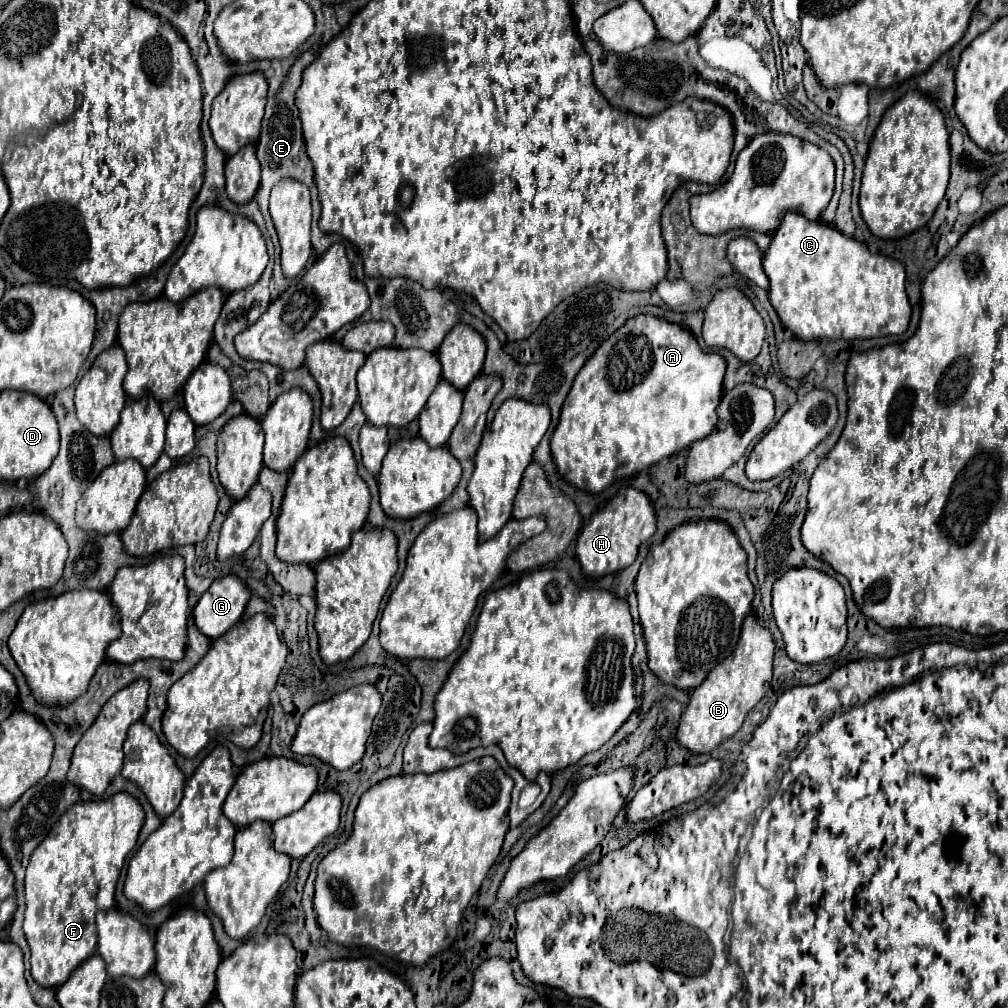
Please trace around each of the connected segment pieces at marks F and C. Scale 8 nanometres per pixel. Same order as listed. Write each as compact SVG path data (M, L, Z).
M118 792L106 800L76 802L56 824L50 828L48 836L40 842L40 848L32 852L26 866L26 912L24 912L24 932L32 952L32 978L46 988L58 988L68 980L72 970L92 956L96 948L96 926L94 916L98 910L114 906L114 890L124 866L128 852L136 846L138 834L144 824L144 810L140 802L128 794Z
M796 212L782 218L780 228L772 236L772 244L764 254L764 270L770 278L770 302L780 316L784 328L792 330L800 340L818 338L878 338L904 334L912 316L906 296L904 264L884 254L870 252L858 240L844 236L838 228L820 220L806 220Z

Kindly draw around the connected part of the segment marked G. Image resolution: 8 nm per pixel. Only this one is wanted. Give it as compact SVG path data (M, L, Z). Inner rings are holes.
M238 576L214 580L192 610L196 626L210 640L224 636L244 616L250 596L250 588Z

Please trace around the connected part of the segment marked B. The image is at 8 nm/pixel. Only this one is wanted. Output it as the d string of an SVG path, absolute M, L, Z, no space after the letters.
M748 614L742 624L740 640L732 656L724 658L706 680L692 690L690 702L682 712L676 738L694 754L714 750L722 740L728 740L742 726L746 714L762 700L772 680L772 658L774 658L774 638L772 632L756 618Z

